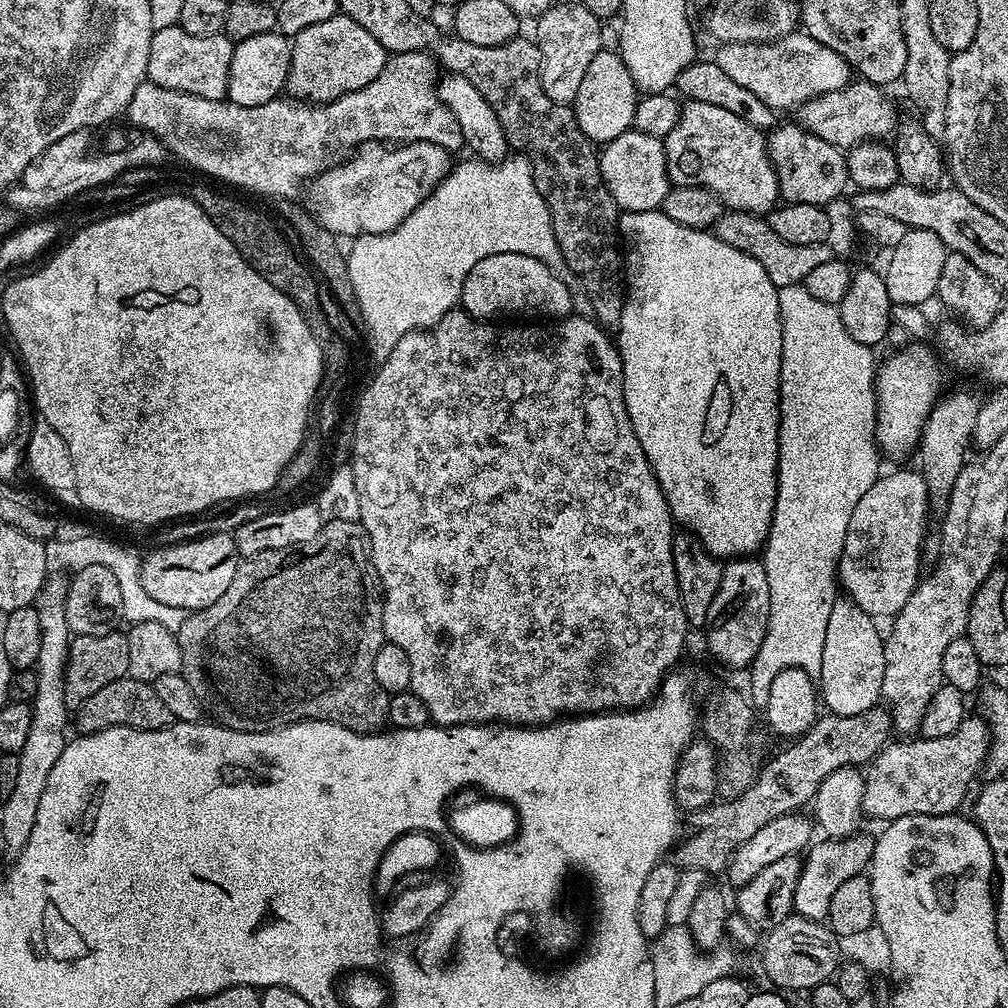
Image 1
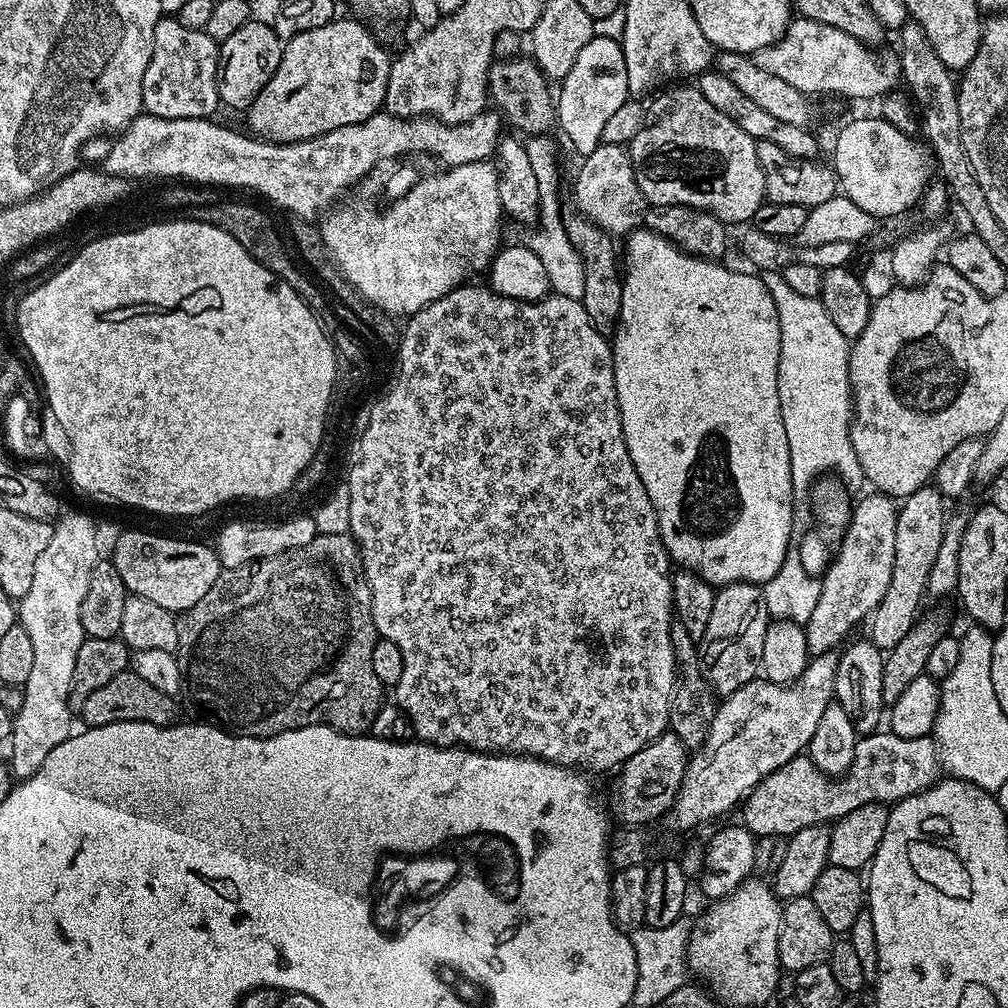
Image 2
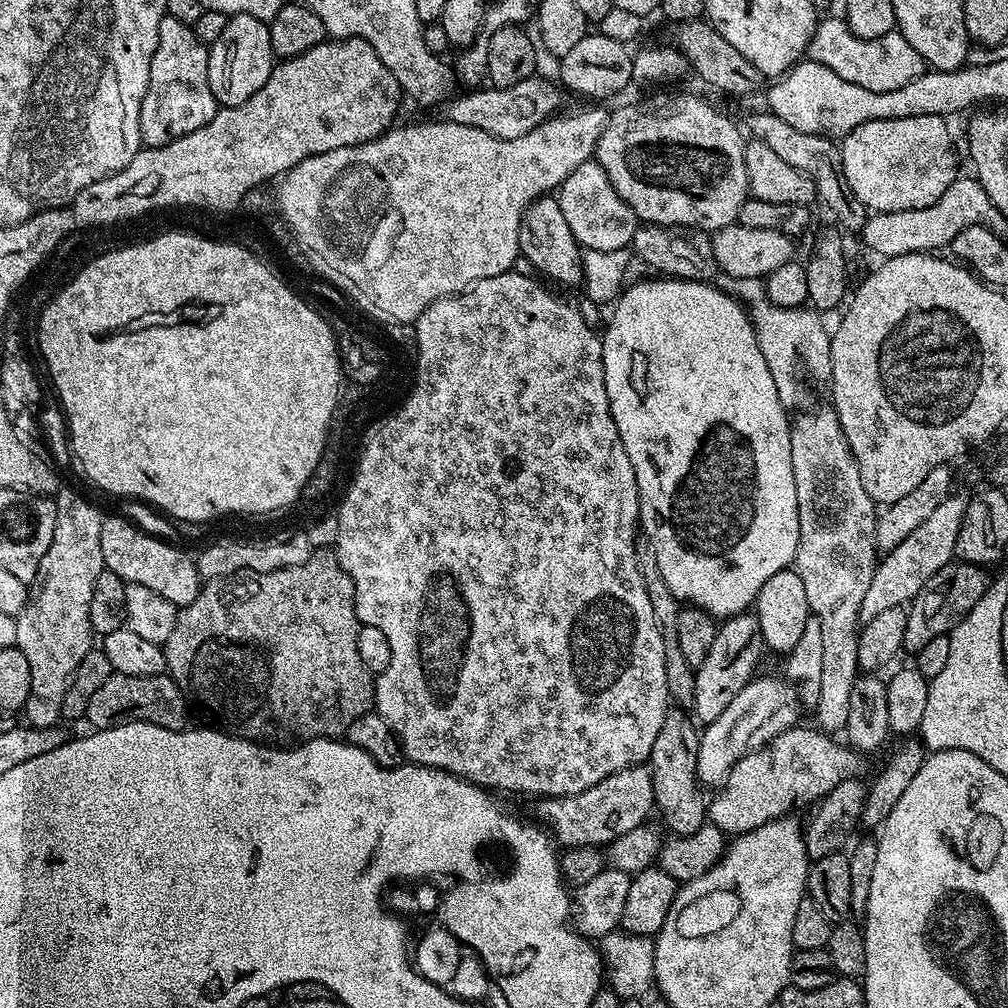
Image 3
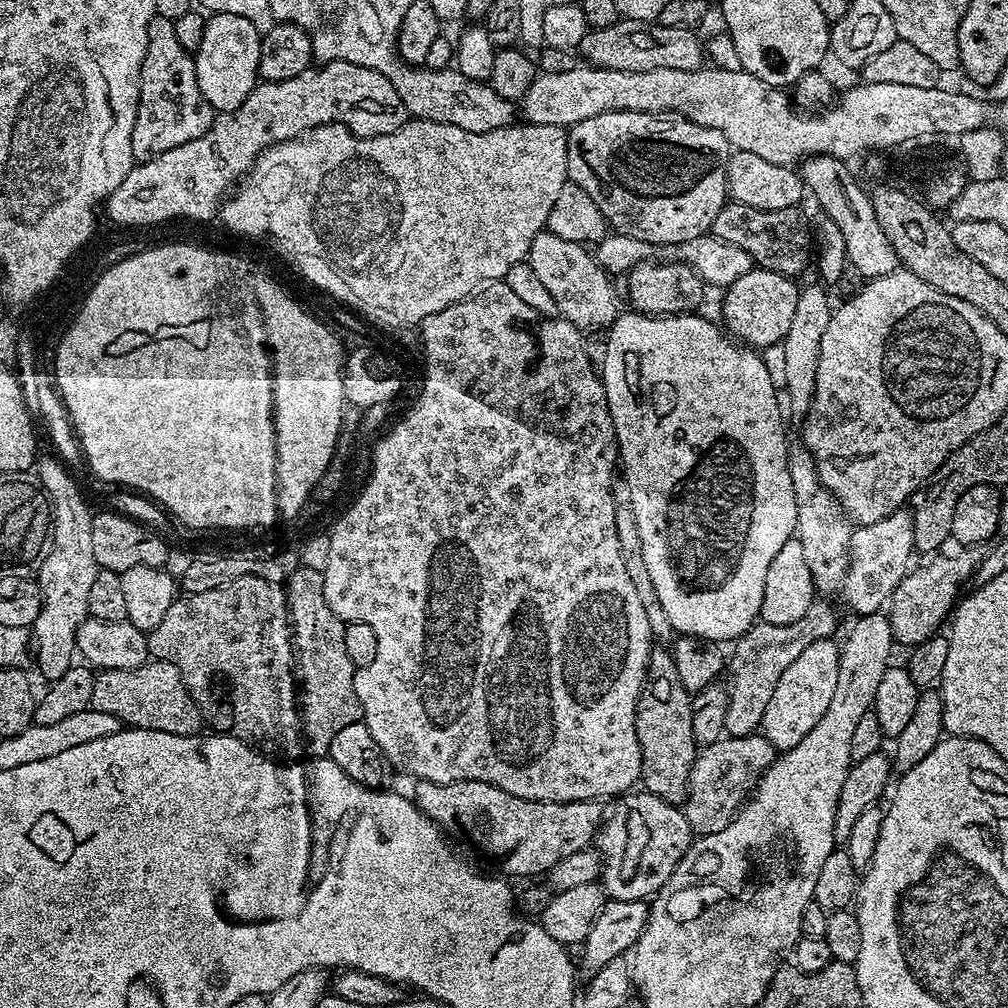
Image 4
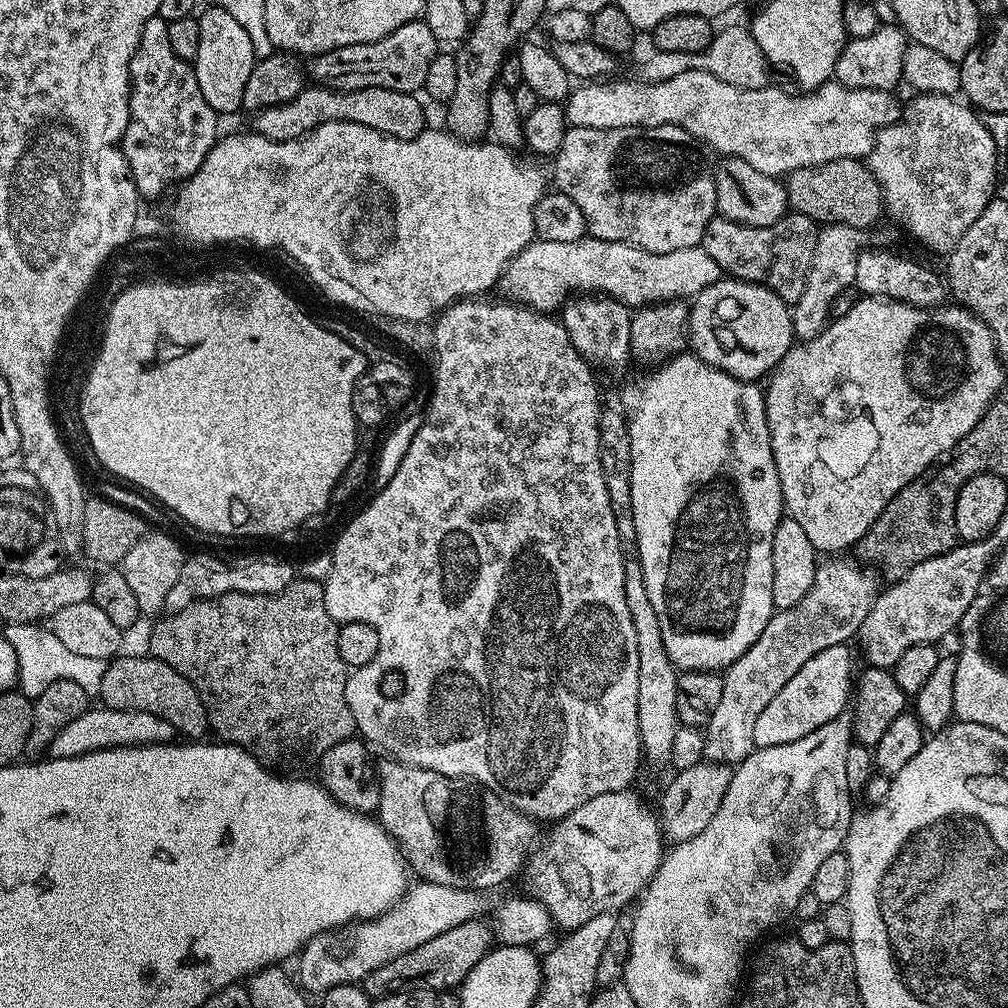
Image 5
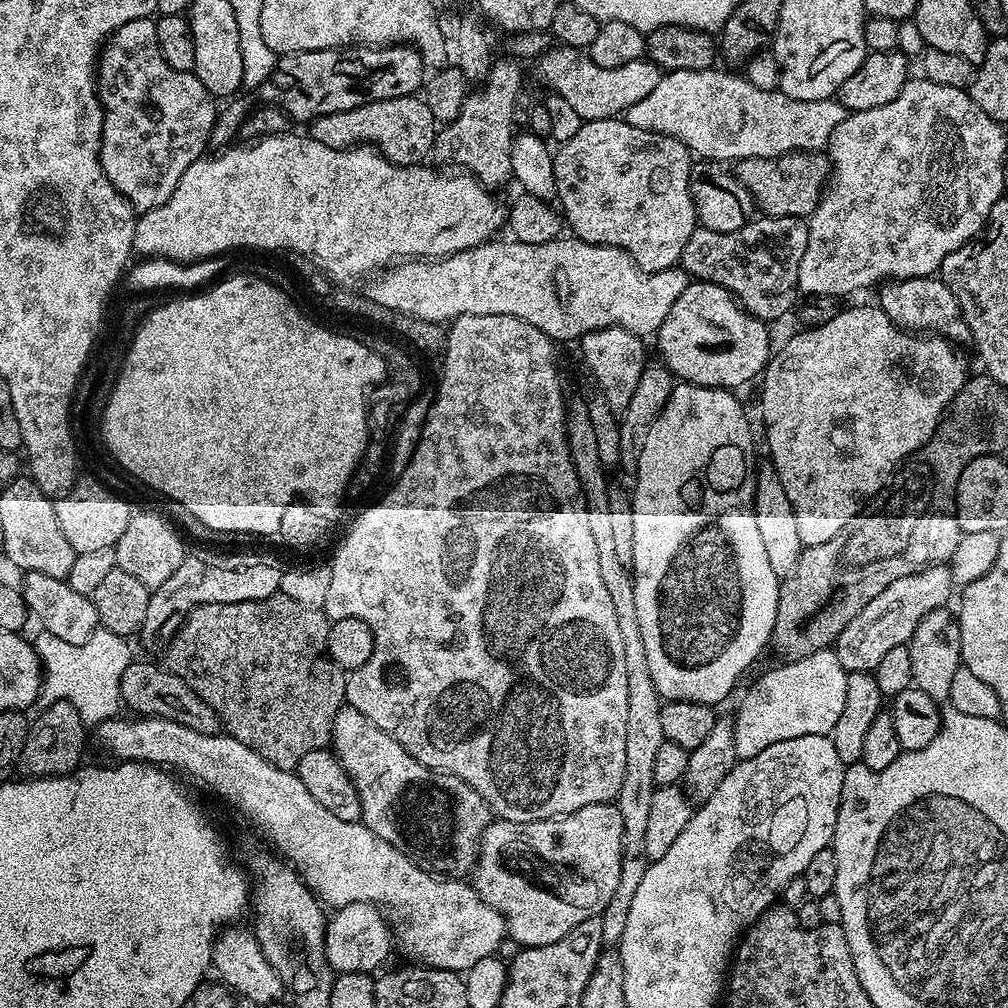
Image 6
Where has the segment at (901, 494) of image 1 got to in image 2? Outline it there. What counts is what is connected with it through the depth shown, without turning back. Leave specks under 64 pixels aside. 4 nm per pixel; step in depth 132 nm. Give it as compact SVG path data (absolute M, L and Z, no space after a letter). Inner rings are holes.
M871 495L855 501L852 520L838 547L838 555L828 564L828 573L820 580L818 606L814 606L814 614L810 614L807 624L803 625L806 646L812 656L839 649L840 639L860 619L871 617L892 581L898 504L893 497ZM856 596L860 596L860 604L856 604Z

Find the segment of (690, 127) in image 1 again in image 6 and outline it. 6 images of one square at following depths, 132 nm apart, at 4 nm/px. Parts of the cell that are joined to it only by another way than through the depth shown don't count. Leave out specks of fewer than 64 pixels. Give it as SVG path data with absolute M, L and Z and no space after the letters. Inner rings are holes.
M623 118L586 120L574 138L555 149L552 161L558 208L567 227L568 224L572 227L571 235L575 239L620 248L644 272L661 272L679 265L682 250L686 250L686 242L690 242L698 221L690 194L694 153L678 142L678 138L638 130L638 126L630 126Z

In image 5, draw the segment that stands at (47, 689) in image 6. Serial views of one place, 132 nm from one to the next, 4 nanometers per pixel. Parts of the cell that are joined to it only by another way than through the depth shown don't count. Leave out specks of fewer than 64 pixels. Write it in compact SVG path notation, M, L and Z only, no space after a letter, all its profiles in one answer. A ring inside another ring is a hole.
M5 623L2 634L10 646L14 646L14 654L18 658L18 688L25 696L35 698L50 686L50 682L69 680L78 682L82 690L90 694L99 693L102 686L102 674L106 667L105 661L98 658L86 658L82 654L74 654L58 638L54 638L51 627L43 623L9 624Z

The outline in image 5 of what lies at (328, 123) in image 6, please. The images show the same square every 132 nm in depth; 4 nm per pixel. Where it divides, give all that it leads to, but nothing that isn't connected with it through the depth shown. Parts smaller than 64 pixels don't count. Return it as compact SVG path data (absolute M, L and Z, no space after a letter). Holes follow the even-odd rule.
M306 86L294 98L285 104L272 104L255 113L255 135L265 136L271 140L296 140L312 132L320 124L331 120L345 120L358 122L362 126L370 126L387 136L399 140L409 140L425 131L424 108L416 101L417 97L411 92L398 90L382 90L381 88L367 88L366 90L350 90L340 92L336 88L321 88Z

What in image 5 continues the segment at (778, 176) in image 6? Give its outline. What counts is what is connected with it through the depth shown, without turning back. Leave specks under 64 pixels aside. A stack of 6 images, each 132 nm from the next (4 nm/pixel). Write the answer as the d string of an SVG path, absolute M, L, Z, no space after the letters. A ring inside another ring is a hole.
M838 158L834 162L822 162L818 166L806 166L789 172L784 180L784 189L791 211L816 221L817 225L846 224L853 230L872 228L880 219L885 219L884 195L867 163L860 158Z

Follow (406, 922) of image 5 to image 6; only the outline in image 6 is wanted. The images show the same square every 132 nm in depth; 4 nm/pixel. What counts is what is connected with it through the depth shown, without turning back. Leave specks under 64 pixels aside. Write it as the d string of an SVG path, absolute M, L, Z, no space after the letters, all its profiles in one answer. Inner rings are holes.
M354 902L345 908L335 909L327 917L324 929L324 953L333 972L375 973L375 968L385 967L384 959L394 952L394 932L384 921L385 913L377 905Z

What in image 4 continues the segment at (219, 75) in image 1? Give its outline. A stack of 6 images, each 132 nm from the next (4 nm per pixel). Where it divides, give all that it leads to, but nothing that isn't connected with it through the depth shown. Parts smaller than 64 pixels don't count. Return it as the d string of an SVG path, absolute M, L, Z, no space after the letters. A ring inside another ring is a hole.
M156 16L150 22L146 58L140 71L140 101L134 118L132 158L145 164L176 146L186 146L210 130L214 110L198 90L198 74L193 53L182 50L174 35L174 20Z

